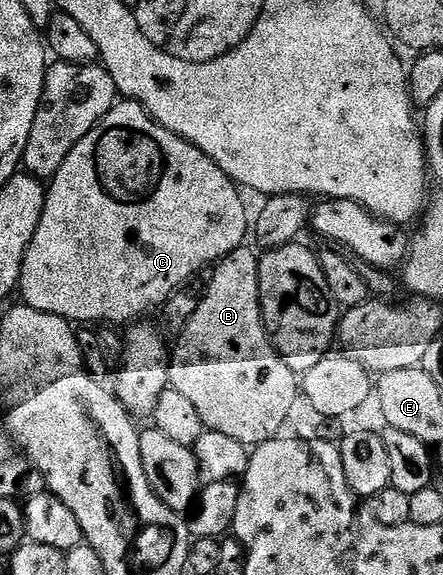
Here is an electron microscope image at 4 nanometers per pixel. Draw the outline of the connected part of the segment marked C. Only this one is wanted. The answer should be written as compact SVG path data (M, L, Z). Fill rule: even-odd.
M117 102L70 150L66 162L58 166L46 188L46 206L42 210L42 218L38 222L38 230L34 230L34 238L26 250L26 258L22 262L19 295L27 307L42 310L46 314L60 316L76 326L128 326L133 322L145 319L147 312L163 309L164 303L185 284L189 283L205 268L211 269L223 260L235 248L241 247L250 236L250 212L244 205L241 189L227 174L202 150L198 150L189 140L184 140L168 128L164 128L147 112L141 104L135 102Z

